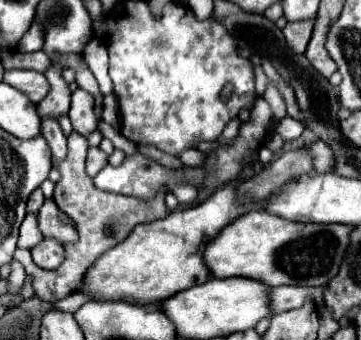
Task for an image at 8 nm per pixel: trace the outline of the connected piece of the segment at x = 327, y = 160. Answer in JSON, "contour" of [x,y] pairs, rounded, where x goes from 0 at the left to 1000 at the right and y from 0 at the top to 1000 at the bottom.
{"contour":[[[886,412],[853,418],[853,447],[864,459],[870,476],[870,500],[875,506],[909,506],[925,488],[925,447],[914,447],[914,435],[903,435],[903,424],[892,424]]]}

